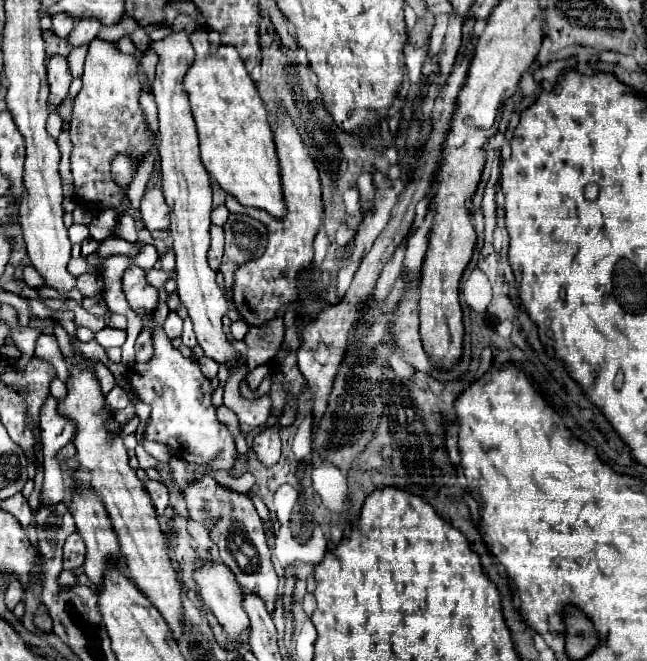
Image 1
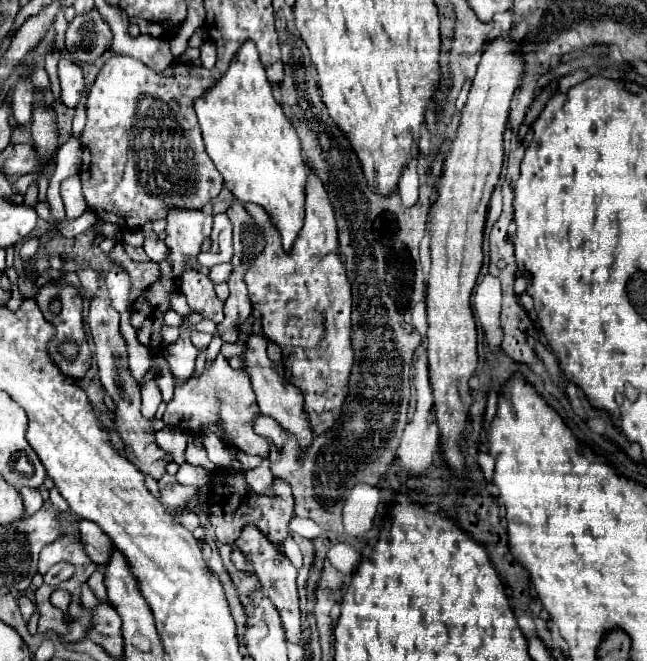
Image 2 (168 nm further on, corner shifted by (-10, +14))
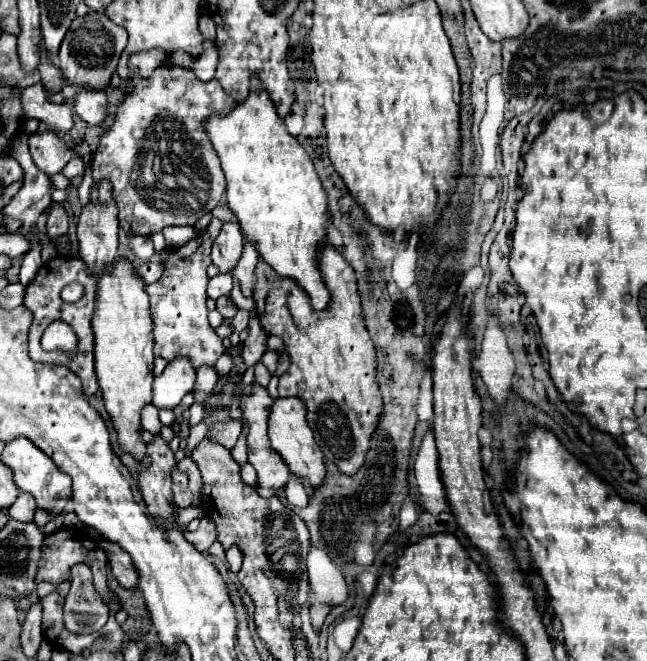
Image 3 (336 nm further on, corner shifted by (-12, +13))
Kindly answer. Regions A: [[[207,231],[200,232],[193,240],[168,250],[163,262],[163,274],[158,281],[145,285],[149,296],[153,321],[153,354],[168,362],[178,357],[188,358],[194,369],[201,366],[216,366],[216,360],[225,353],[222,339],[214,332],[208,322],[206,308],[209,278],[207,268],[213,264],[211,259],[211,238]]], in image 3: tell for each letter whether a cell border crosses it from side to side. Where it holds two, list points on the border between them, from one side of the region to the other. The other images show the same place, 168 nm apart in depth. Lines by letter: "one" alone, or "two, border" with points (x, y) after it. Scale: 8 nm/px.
A: one

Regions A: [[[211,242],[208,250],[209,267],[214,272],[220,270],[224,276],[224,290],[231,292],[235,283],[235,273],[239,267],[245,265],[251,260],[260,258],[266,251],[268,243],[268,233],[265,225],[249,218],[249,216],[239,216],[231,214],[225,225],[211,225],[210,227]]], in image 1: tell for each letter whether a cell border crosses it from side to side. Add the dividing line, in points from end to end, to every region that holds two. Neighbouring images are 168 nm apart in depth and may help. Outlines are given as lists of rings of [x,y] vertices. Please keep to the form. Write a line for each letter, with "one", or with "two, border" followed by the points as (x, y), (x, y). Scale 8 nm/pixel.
A: two, border (223, 227), (224, 249), (219, 269)

